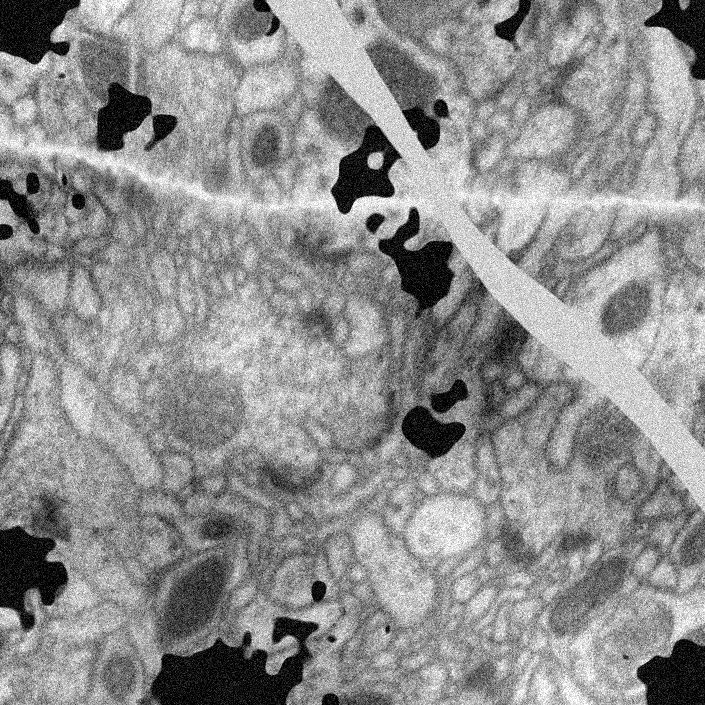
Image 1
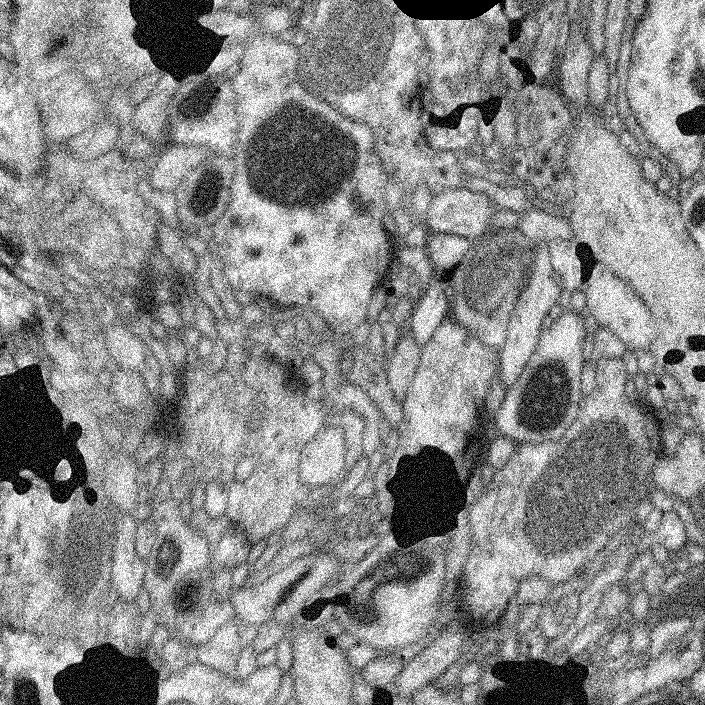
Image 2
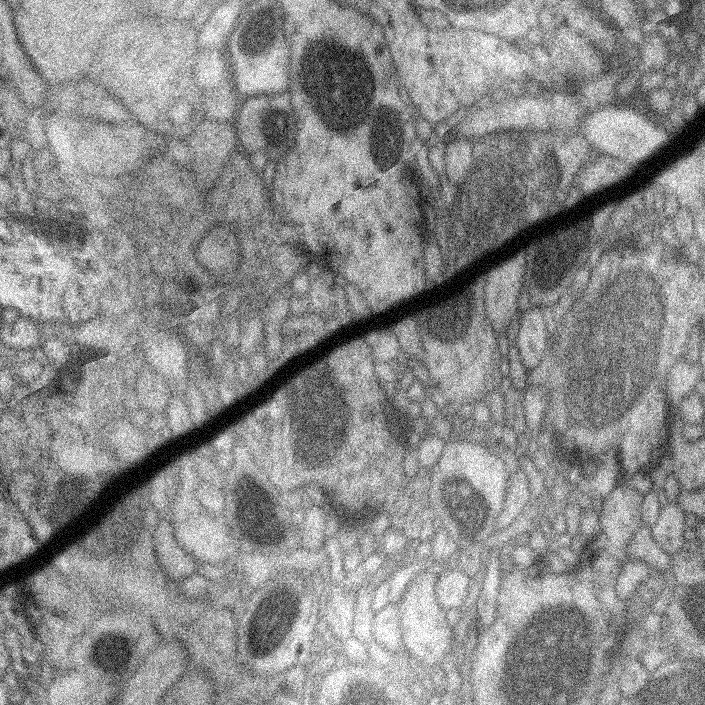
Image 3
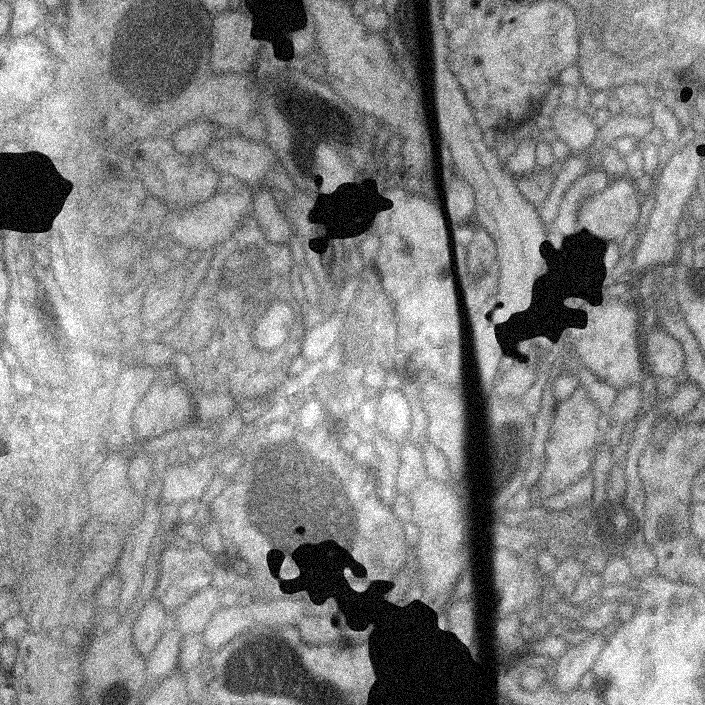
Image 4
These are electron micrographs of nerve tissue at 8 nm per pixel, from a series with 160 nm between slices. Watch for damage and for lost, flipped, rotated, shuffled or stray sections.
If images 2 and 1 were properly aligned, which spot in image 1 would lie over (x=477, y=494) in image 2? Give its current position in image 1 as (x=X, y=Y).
(x=511, y=440)

